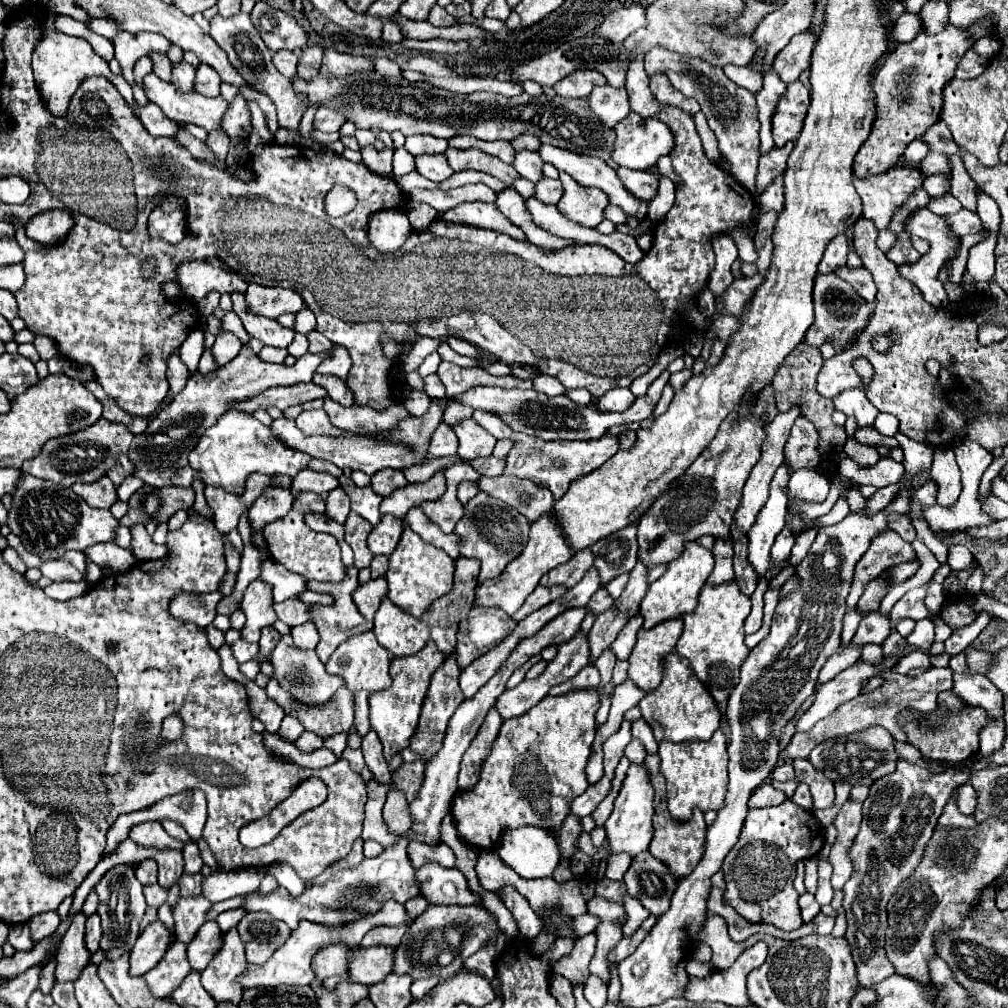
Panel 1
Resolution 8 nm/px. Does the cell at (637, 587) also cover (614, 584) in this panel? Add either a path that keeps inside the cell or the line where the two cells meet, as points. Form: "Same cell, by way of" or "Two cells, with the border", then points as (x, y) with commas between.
Two cells, with the border (616, 600), (619, 599), (619, 597), (621, 597), (623, 591), (625, 590), (625, 587), (627, 586), (627, 583), (629, 582), (629, 573)

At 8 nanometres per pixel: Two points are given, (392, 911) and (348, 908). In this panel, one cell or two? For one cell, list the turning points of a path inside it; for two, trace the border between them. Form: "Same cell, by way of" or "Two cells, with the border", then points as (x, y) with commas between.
Two cells, with the border (338, 925), (351, 923), (351, 921), (356, 921), (358, 918), (367, 916), (369, 913), (376, 913), (378, 908), (388, 900), (395, 900), (405, 904)

